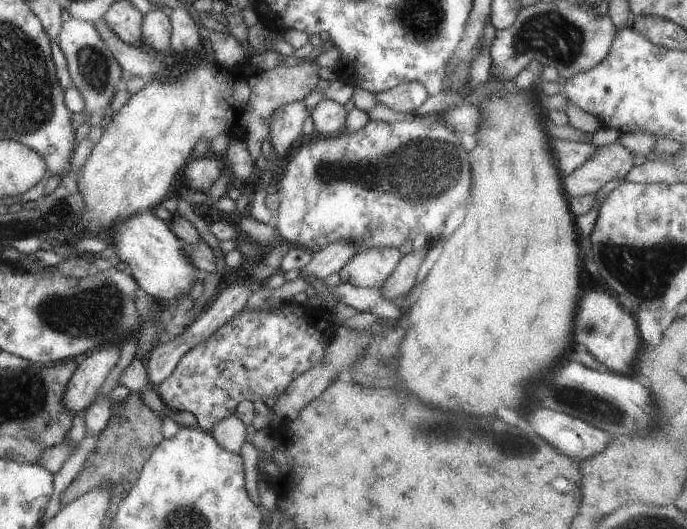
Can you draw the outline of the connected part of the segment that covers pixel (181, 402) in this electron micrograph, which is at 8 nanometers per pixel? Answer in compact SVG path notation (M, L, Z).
M169 374L154 390L173 411L191 412L196 418L196 426L201 430L210 432L217 424L217 374Z

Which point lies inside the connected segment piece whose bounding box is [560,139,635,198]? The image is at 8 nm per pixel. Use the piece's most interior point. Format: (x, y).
(611, 162)

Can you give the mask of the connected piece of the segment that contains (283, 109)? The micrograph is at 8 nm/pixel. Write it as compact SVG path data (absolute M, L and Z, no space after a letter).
M303 99L289 104L281 104L269 118L268 140L277 158L289 152L289 149L301 140L300 130L303 120L309 116Z

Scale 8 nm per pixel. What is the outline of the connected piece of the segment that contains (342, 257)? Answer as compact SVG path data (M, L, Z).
M333 242L311 255L305 266L299 269L299 278L323 280L325 276L336 273L358 251L351 242Z

